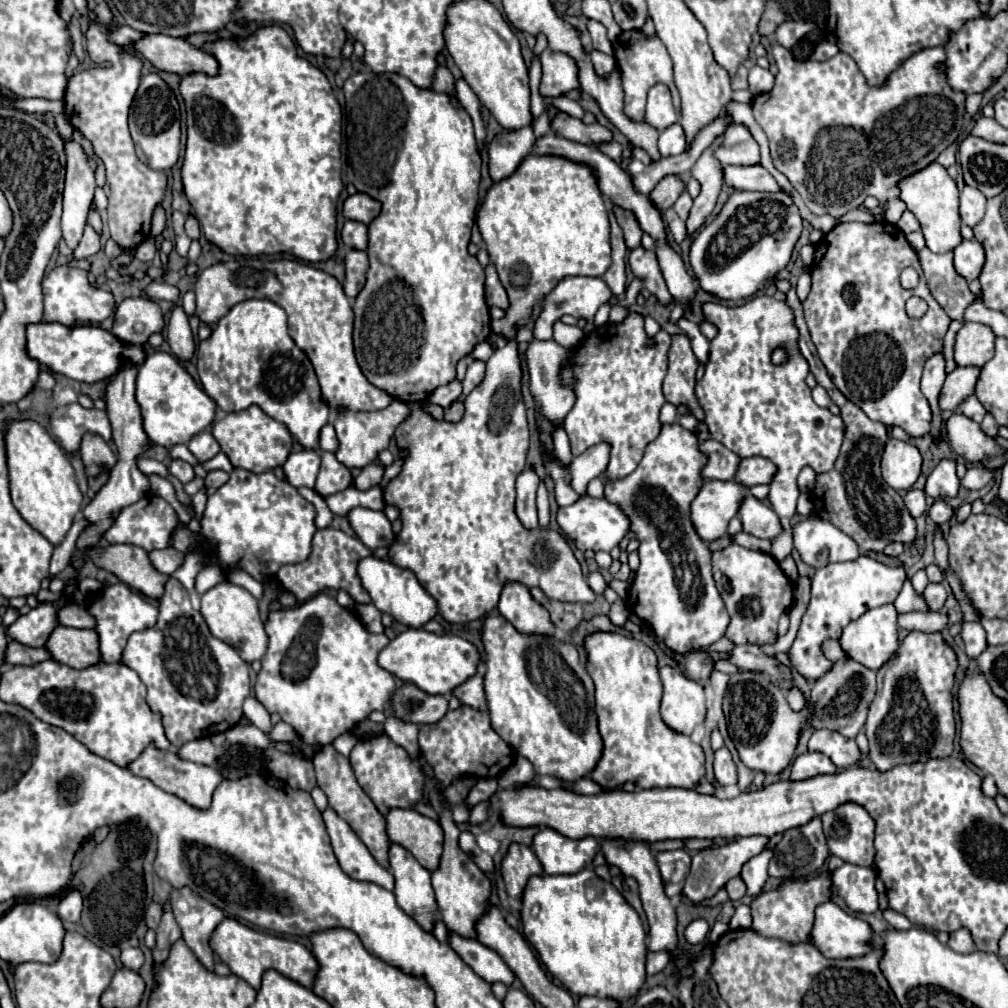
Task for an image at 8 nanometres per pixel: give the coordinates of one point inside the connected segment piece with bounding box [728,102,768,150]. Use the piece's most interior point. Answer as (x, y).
(741, 113)

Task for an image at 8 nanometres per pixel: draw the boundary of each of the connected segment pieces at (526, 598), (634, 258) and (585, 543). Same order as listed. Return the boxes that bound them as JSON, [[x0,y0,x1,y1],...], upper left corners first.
[[500,584,554,636],[628,246,672,304],[558,494,632,552]]

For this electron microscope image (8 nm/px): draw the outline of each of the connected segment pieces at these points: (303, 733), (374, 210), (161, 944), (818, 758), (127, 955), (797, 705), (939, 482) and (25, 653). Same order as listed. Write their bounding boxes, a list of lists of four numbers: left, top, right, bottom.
[[254,594,396,744],[342,194,380,224],[154,904,180,964],[790,752,836,780],[120,948,144,972],[786,686,806,710],[926,460,960,498],[4,640,48,666]]

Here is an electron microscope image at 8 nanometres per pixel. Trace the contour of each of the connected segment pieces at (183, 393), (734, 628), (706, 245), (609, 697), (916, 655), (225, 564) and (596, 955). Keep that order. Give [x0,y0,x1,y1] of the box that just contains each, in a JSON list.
[[136,352,218,448],[712,544,794,644],[690,192,800,300],[584,632,704,788],[866,632,956,772],[200,468,316,582],[522,868,646,1004]]

